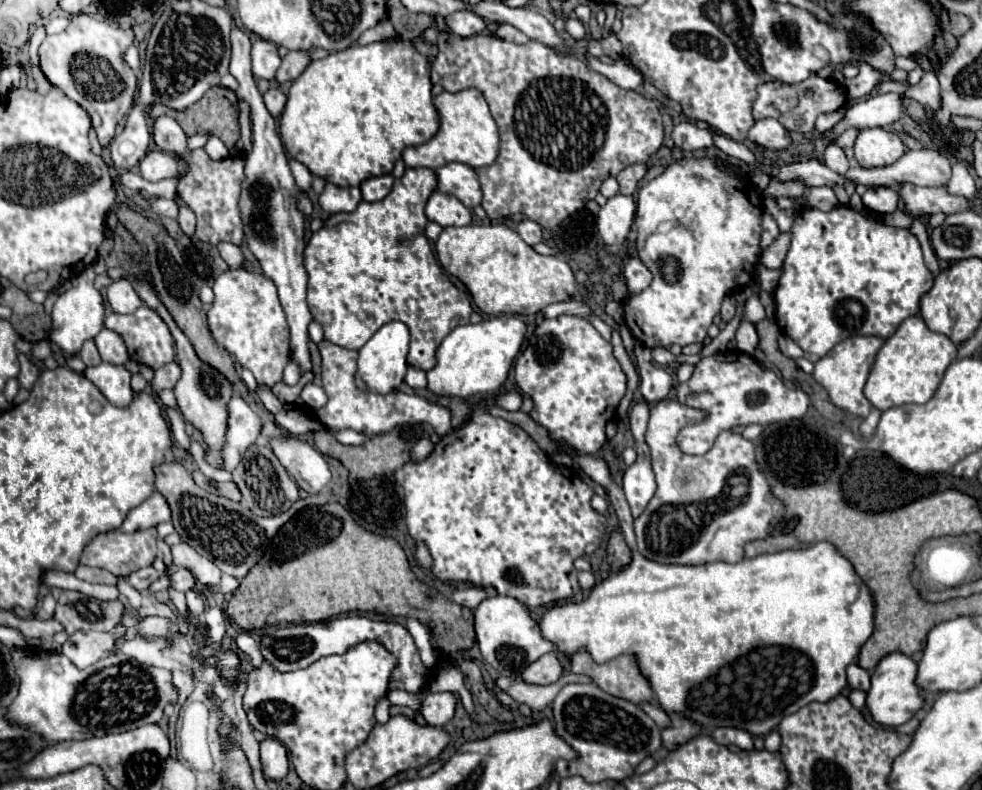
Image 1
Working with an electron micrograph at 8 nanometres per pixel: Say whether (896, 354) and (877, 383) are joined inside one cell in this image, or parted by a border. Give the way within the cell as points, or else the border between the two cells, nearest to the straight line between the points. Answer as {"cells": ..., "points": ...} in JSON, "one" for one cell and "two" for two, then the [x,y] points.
{"cells":"one","points":[[896,369],[881,376]]}

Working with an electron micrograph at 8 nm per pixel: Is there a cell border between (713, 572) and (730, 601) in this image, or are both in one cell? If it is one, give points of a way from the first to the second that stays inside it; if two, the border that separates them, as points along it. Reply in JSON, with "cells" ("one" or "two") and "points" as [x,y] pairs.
{"cells":"one","points":[[727,587]]}

